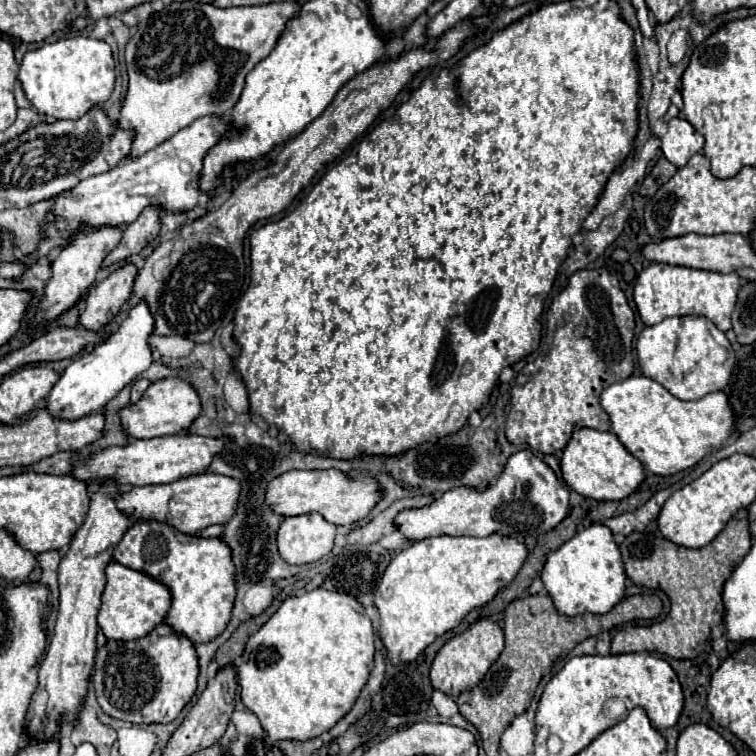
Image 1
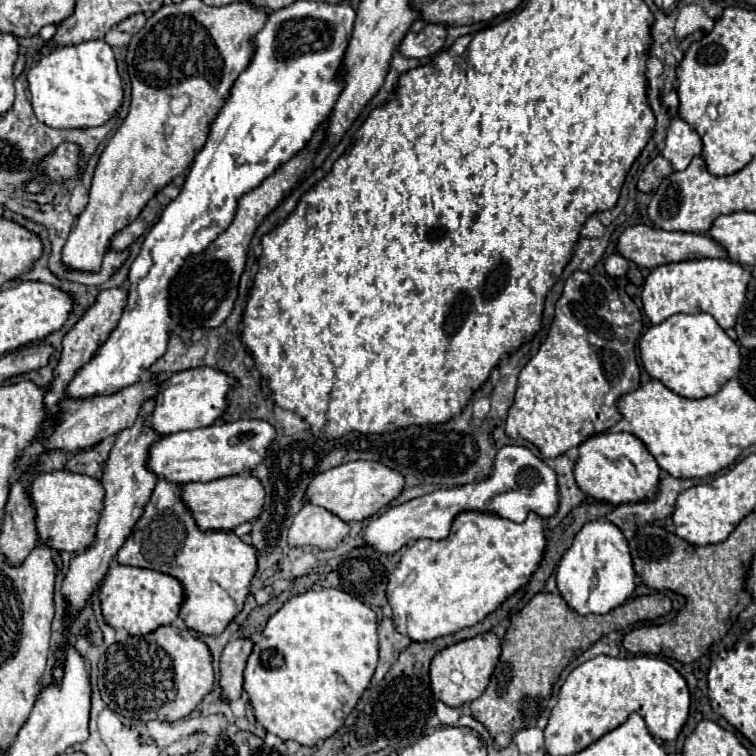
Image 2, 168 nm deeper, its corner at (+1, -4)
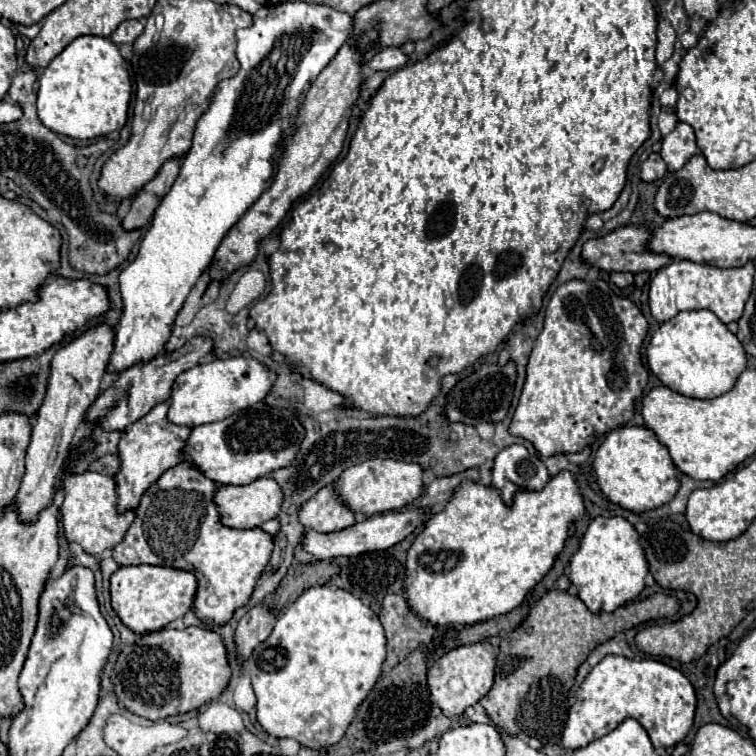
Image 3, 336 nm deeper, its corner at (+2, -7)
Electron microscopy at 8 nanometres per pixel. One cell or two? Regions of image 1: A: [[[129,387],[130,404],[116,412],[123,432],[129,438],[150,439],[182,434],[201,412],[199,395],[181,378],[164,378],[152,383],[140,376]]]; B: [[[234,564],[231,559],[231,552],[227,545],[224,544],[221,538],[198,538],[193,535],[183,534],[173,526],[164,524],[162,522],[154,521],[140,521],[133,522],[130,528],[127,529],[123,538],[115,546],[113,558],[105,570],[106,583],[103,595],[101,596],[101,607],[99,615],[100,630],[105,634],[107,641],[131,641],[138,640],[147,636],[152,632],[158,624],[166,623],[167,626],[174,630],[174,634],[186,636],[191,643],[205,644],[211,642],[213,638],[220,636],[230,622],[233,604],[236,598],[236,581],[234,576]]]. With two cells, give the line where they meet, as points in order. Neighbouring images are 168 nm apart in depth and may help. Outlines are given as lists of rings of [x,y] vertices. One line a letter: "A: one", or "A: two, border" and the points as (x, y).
A: two, border (151, 382), (142, 392), (141, 397), (130, 403)
B: two, border (112, 560), (115, 559), (155, 577), (166, 587), (171, 599), (163, 618), (164, 622)

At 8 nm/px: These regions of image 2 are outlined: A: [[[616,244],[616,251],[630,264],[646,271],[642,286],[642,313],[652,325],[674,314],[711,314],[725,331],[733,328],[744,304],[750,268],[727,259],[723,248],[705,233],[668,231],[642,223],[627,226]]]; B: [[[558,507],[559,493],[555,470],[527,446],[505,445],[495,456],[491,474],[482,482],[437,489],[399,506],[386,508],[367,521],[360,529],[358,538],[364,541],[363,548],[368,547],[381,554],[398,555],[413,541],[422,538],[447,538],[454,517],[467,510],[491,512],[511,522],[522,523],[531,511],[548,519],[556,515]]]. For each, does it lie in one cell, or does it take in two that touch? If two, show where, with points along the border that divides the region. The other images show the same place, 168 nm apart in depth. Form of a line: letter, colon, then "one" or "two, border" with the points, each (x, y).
A: two, border (726, 259), (724, 257), (697, 257), (695, 259), (672, 261), (662, 263), (647, 272)
B: one

